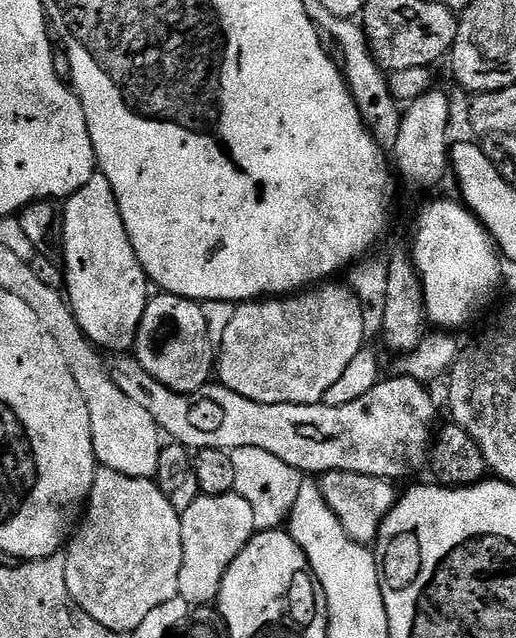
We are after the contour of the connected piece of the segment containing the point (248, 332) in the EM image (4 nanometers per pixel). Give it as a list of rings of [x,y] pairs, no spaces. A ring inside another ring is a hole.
[[[331,280],[326,284],[316,285],[314,288],[308,288],[298,294],[290,296],[271,296],[266,300],[256,300],[253,302],[244,302],[234,307],[235,315],[227,322],[227,327],[223,330],[223,343],[220,341],[217,346],[217,378],[222,385],[227,386],[233,392],[245,396],[249,400],[257,400],[261,404],[309,404],[318,406],[323,401],[325,392],[329,392],[329,387],[341,379],[345,374],[345,368],[352,363],[353,358],[357,356],[360,350],[364,349],[365,324],[361,316],[361,304],[355,291],[350,285],[339,283],[339,280]]]

